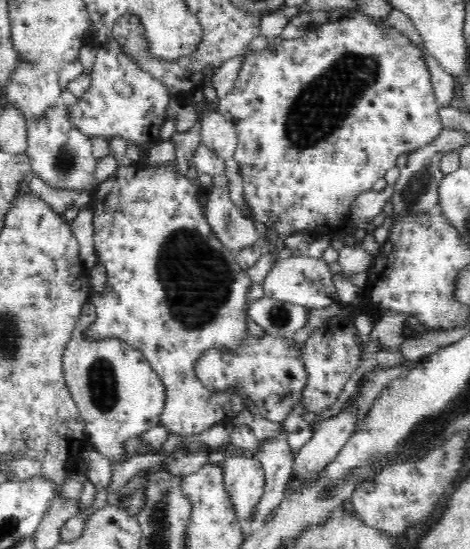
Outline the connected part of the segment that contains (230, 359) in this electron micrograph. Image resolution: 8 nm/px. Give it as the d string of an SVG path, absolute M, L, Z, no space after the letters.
M245 329L245 335L236 348L206 349L192 367L196 380L205 388L217 393L236 393L247 413L273 423L282 423L293 407L301 402L308 384L303 349L301 343L295 343L293 336L267 332L253 335Z

